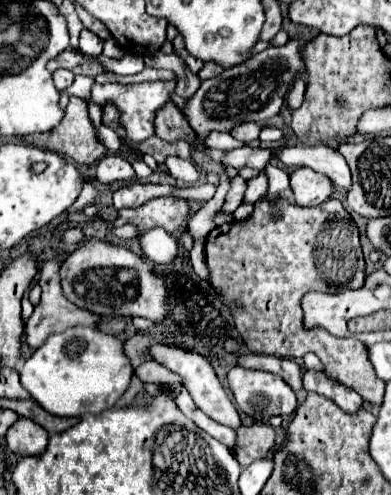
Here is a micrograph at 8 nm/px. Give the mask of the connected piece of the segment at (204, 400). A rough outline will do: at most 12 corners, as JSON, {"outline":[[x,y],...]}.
{"outline":[[155,345],[157,361],[181,377],[195,405],[237,429],[239,413],[215,369],[195,351]]}

